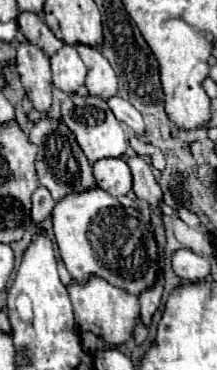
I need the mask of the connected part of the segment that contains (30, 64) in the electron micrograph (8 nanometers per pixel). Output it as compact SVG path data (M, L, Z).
M24 41L18 45L16 65L22 85L28 91L34 107L40 113L48 113L52 103L52 73L48 55L38 45Z

